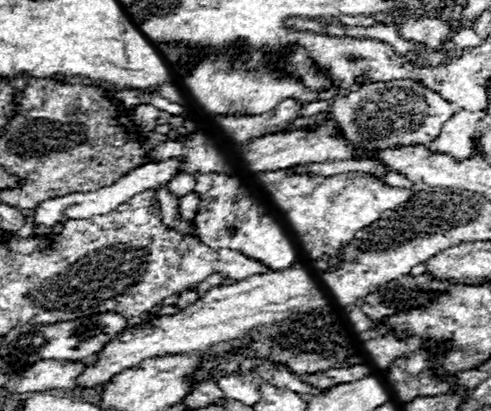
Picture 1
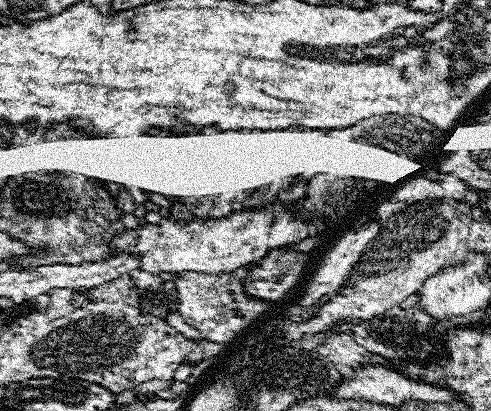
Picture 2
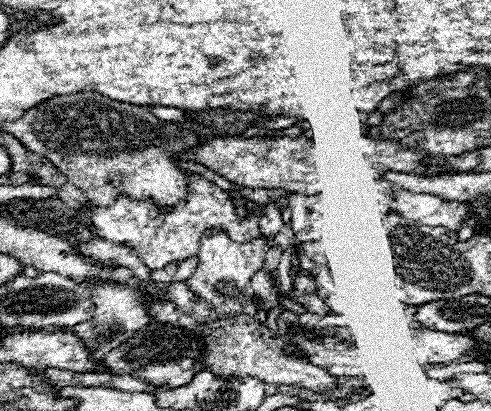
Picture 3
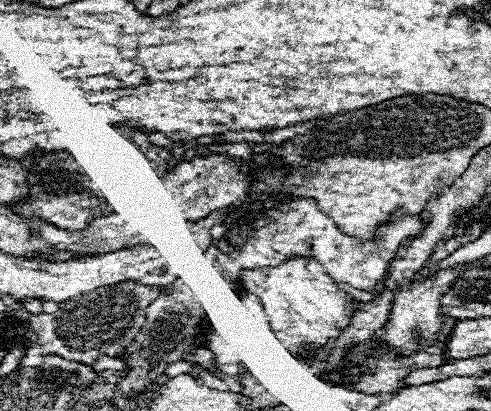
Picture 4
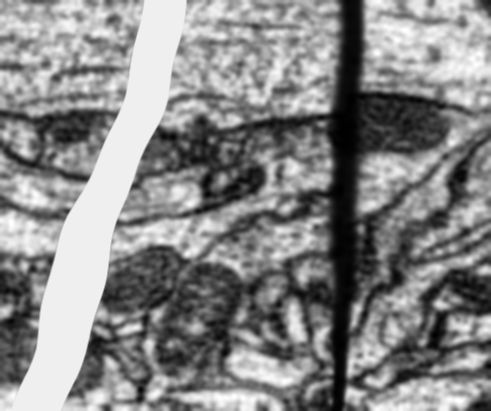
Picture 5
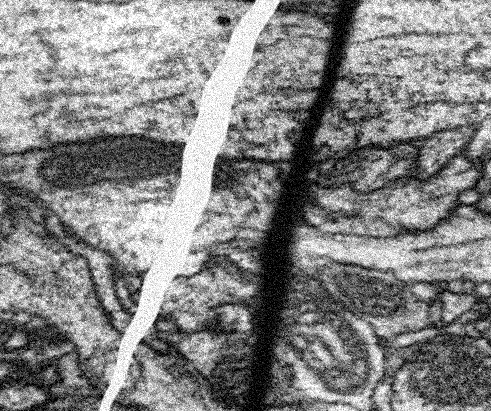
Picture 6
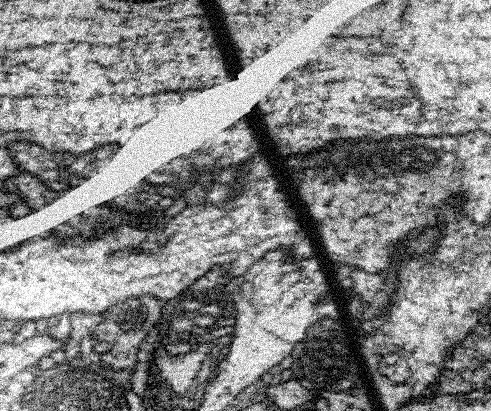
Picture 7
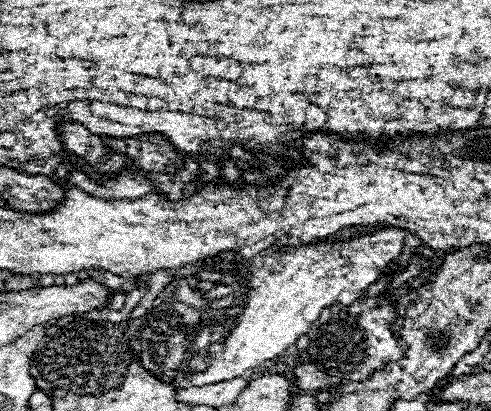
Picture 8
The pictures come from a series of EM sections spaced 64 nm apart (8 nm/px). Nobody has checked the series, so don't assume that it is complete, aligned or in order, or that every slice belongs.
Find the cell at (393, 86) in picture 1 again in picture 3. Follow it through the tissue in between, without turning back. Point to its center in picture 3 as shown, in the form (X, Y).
(104, 148)

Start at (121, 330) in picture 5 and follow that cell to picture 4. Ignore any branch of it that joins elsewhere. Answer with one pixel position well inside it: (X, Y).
(106, 363)

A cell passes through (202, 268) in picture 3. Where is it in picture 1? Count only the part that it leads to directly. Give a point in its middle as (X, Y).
(247, 210)

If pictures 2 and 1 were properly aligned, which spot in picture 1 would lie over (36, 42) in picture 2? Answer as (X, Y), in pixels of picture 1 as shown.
(59, 8)

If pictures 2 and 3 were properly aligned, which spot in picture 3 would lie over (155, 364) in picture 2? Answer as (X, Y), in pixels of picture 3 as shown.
(308, 285)

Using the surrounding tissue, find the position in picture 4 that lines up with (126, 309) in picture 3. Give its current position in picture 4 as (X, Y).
(402, 311)

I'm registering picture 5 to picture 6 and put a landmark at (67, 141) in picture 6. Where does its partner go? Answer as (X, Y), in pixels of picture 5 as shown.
(411, 105)

